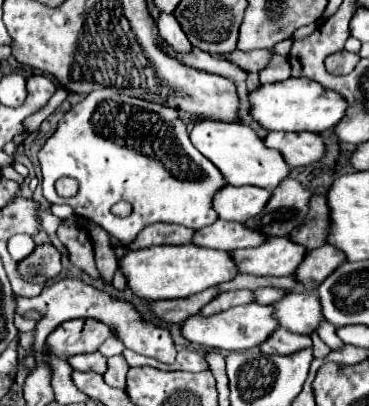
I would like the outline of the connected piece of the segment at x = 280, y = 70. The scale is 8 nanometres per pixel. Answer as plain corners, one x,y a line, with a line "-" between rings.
278,45
274,47
274,57
270,59
270,65
260,73
260,83
274,83
288,77
290,77
290,65
288,65
288,59
282,57
280,45

